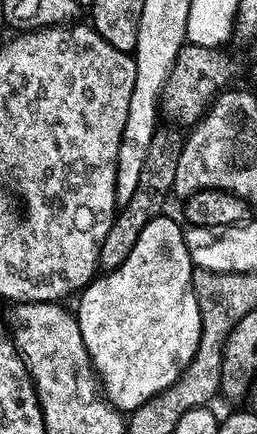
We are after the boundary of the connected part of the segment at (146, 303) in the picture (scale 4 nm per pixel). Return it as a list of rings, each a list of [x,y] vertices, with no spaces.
[[[168,218],[150,221],[126,265],[117,271],[101,274],[79,296],[78,318],[86,349],[104,385],[105,395],[121,413],[137,411],[154,397],[169,391],[194,361],[202,341],[202,313],[192,280],[194,268],[190,249],[186,249],[185,228]]]

